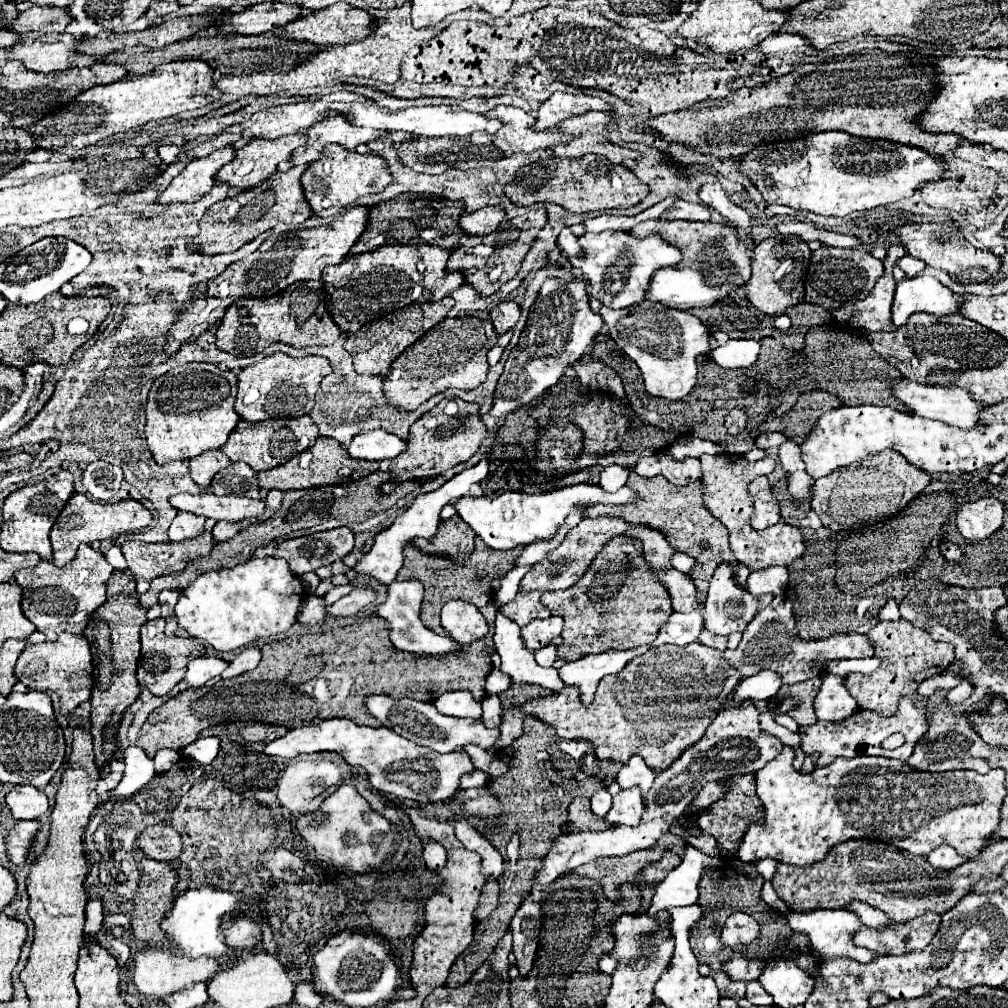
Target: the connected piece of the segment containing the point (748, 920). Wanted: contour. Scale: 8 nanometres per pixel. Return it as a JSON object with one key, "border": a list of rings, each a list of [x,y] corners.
{"border":[[[734,912],[731,917],[727,919],[723,933],[721,933],[721,941],[725,947],[737,949],[739,945],[745,945],[755,941],[759,937],[759,923],[743,912]]]}

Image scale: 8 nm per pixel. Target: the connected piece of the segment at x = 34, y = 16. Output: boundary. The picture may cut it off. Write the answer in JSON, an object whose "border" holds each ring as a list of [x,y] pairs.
{"border":[[[31,7],[19,13],[17,21],[11,25],[17,33],[43,31],[43,33],[63,33],[65,27],[73,21],[73,15],[67,11],[59,11],[59,7]]]}

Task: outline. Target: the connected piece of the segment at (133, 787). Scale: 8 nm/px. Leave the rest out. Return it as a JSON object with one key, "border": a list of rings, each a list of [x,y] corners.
{"border":[[[127,747],[123,751],[125,773],[121,783],[109,793],[111,797],[129,797],[135,795],[143,785],[155,777],[153,759],[141,747]]]}

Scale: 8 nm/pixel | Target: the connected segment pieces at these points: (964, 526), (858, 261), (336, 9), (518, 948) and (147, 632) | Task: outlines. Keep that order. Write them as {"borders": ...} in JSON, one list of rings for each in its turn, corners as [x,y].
{"borders":[[[[991,497],[965,503],[957,513],[957,529],[969,541],[987,539],[1003,523],[1003,505]]],[[[821,245],[813,251],[809,273],[805,279],[805,301],[821,305],[829,311],[839,309],[847,303],[865,299],[877,279],[883,275],[883,263],[863,249],[837,249]]],[[[335,3],[331,7],[311,11],[303,17],[295,19],[293,23],[281,27],[281,31],[283,31],[283,37],[287,37],[287,39],[311,41],[315,45],[347,45],[347,43],[355,43],[355,41],[361,41],[367,35],[371,35],[371,31],[375,31],[375,21],[363,9],[357,9],[349,3]]],[[[525,897],[519,911],[515,913],[515,917],[511,921],[511,933],[513,933],[513,955],[517,959],[515,965],[519,969],[519,975],[527,977],[527,973],[533,967],[533,959],[535,959],[535,953],[537,953],[537,945],[539,945],[537,933],[541,933],[541,907],[531,897]]],[[[153,619],[143,623],[141,627],[141,661],[137,669],[137,679],[141,687],[147,687],[153,695],[165,695],[169,693],[187,673],[187,663],[191,659],[191,653],[195,651],[195,639],[191,637],[167,637],[163,633],[165,619]]]]}

